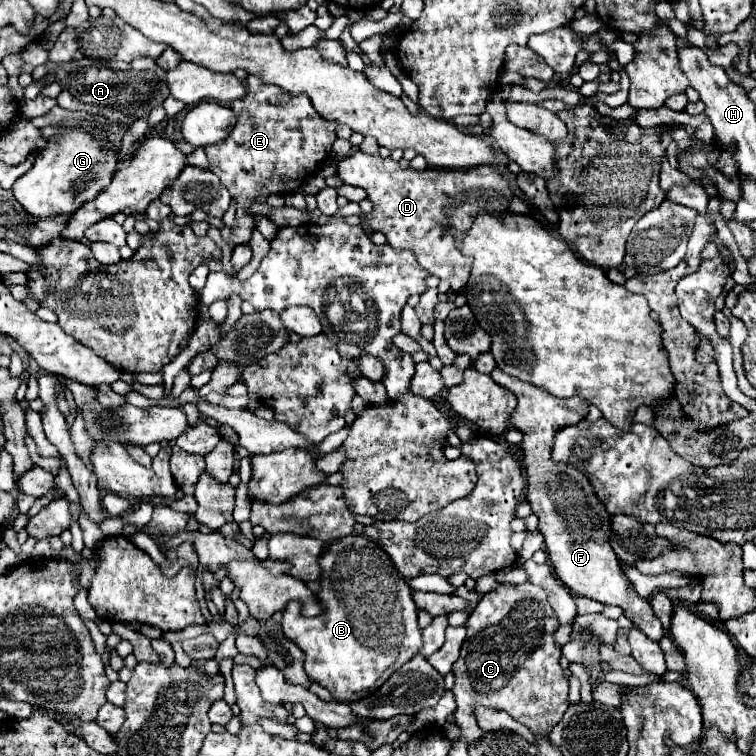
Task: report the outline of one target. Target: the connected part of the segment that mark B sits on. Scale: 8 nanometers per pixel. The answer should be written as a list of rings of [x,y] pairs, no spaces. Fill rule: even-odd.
[[[365,534],[329,542],[319,564],[321,590],[317,600],[323,606],[323,614],[307,618],[301,602],[289,602],[283,610],[281,626],[285,636],[305,652],[307,676],[325,686],[333,700],[355,702],[377,690],[389,674],[421,650],[413,590],[391,558]]]

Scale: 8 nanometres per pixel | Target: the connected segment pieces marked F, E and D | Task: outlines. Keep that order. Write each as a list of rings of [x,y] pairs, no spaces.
[[[497,368],[491,372],[491,378],[517,396],[517,408],[511,420],[521,432],[525,432],[521,446],[527,464],[526,501],[531,504],[533,512],[539,518],[539,532],[545,538],[555,574],[571,590],[571,594],[623,608],[625,616],[633,620],[633,624],[641,632],[645,632],[651,640],[659,642],[665,636],[665,630],[655,618],[649,602],[641,598],[627,580],[621,562],[609,544],[611,516],[607,514],[603,502],[599,502],[589,478],[579,472],[573,464],[555,462],[551,458],[557,428],[583,420],[589,412],[589,402],[579,396],[553,398],[543,388],[531,386],[529,382],[521,382],[515,376],[507,376]]]
[[[247,76],[245,90],[247,94],[243,98],[231,102],[237,124],[227,140],[219,146],[205,148],[211,170],[237,200],[237,228],[233,228],[231,234],[235,246],[247,244],[251,238],[254,218],[246,212],[249,206],[253,202],[265,202],[269,194],[297,192],[303,186],[303,180],[315,174],[319,164],[329,160],[331,144],[335,142],[335,124],[315,114],[307,94],[287,94],[285,90],[279,90],[279,86],[261,84],[255,76]]]
[[[361,150],[351,152],[347,158],[337,162],[337,176],[351,186],[359,186],[367,192],[367,198],[373,202],[373,211],[367,216],[371,228],[387,236],[387,244],[401,250],[413,250],[417,262],[439,280],[447,280],[453,290],[461,290],[467,284],[471,258],[463,256],[455,248],[455,238],[459,232],[471,226],[471,216],[479,210],[487,212],[507,212],[507,202],[513,196],[509,182],[493,166],[479,166],[471,170],[403,170],[395,160],[383,158],[379,154],[363,154]]]

